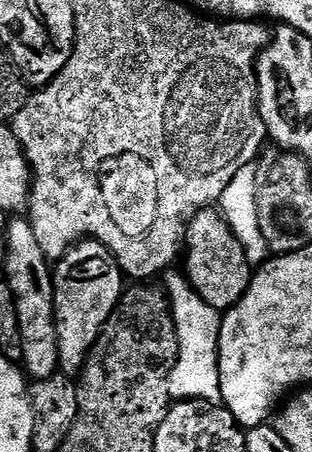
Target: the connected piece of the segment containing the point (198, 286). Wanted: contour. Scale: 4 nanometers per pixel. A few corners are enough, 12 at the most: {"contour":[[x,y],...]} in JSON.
{"contour":[[215,208],[186,230],[186,276],[227,311],[252,282],[242,243]]}

